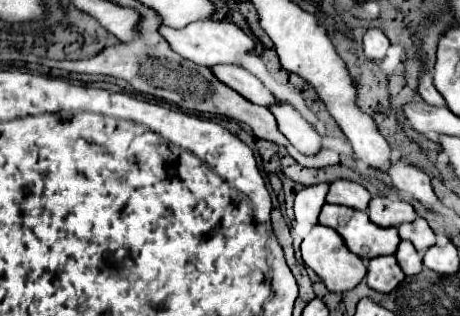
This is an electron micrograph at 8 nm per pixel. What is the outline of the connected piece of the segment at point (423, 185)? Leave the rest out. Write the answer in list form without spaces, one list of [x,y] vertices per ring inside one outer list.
[[[393,159],[389,165],[389,177],[399,191],[407,191],[411,197],[421,201],[425,207],[439,203],[437,195],[431,189],[429,175],[423,169],[411,165],[409,161]]]

